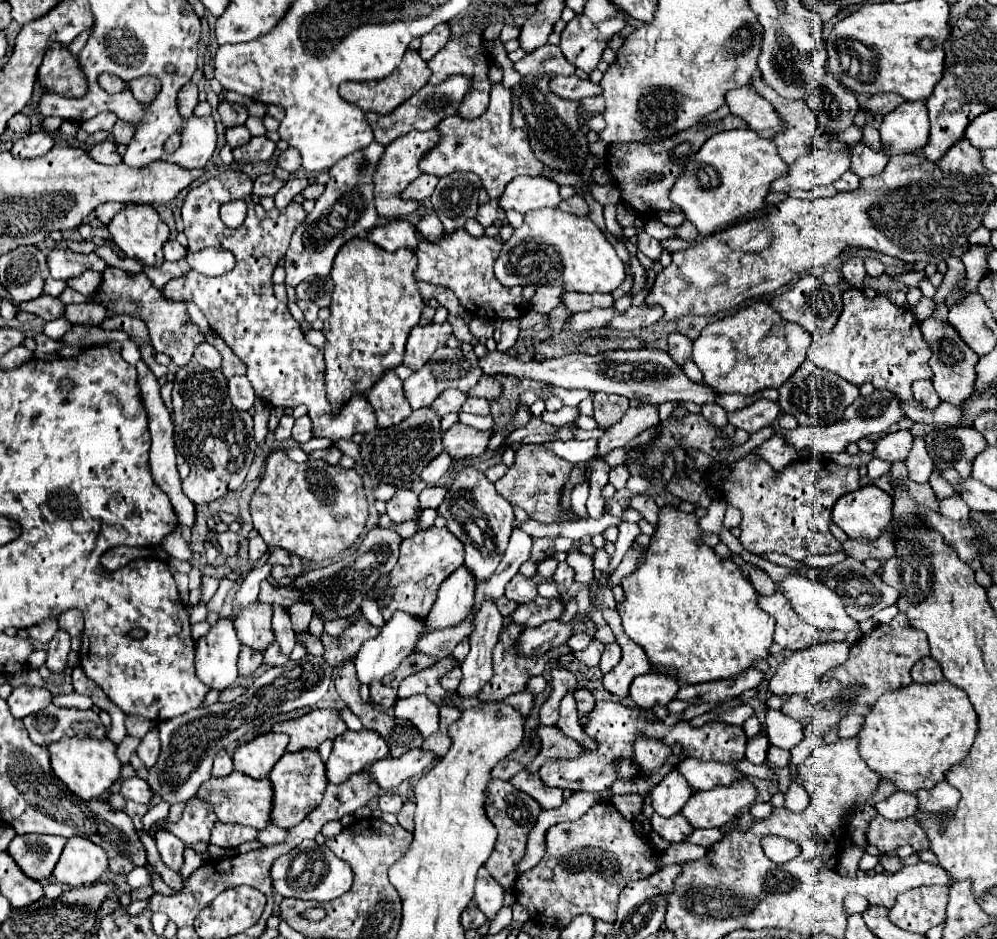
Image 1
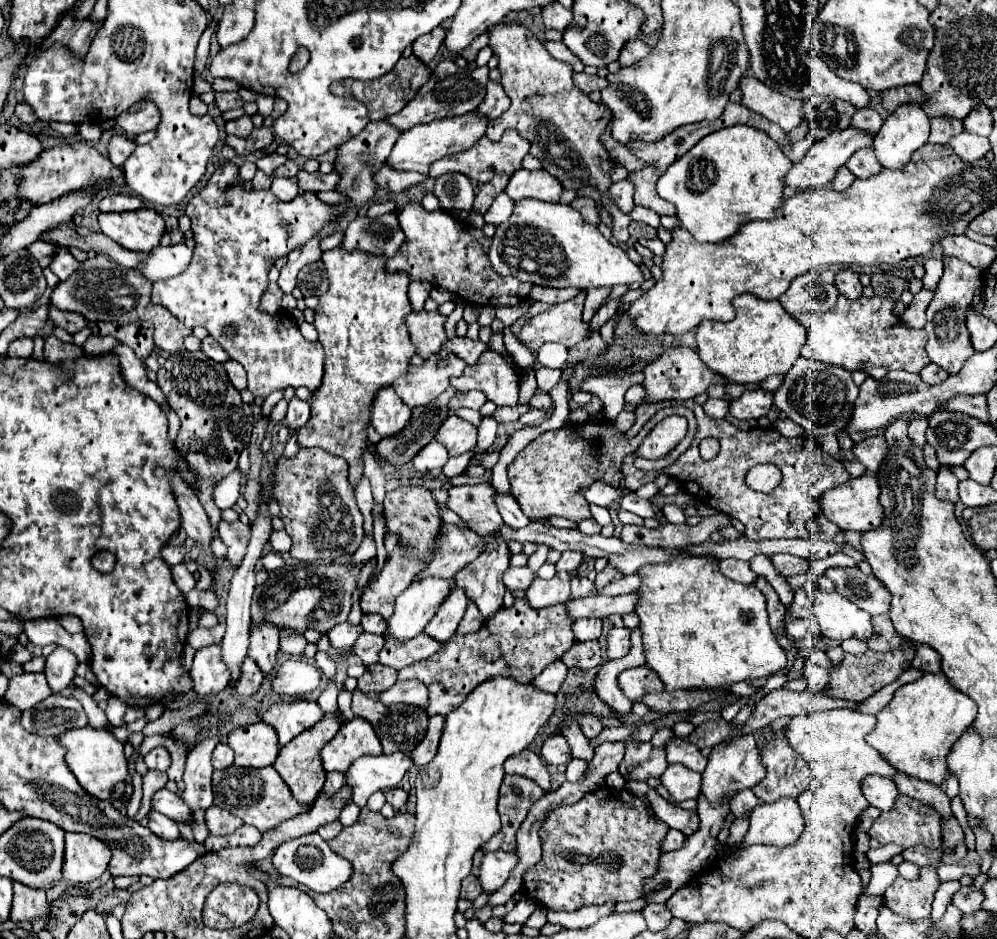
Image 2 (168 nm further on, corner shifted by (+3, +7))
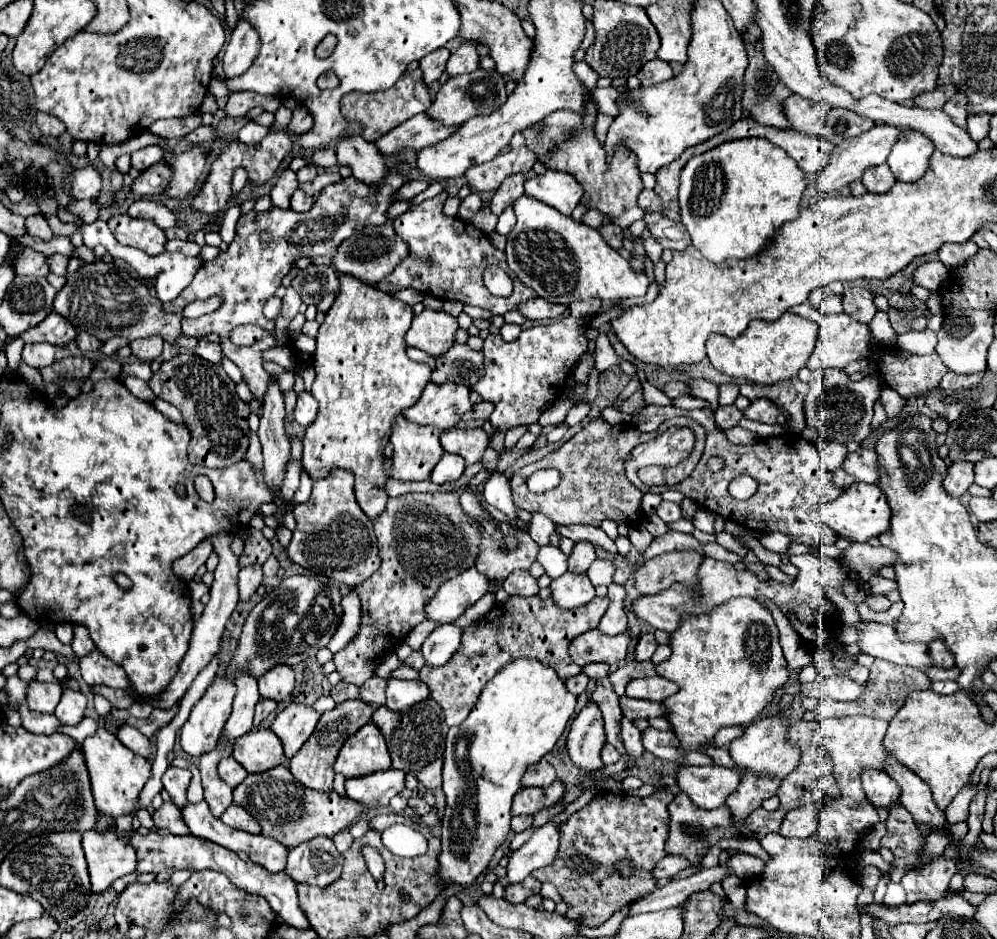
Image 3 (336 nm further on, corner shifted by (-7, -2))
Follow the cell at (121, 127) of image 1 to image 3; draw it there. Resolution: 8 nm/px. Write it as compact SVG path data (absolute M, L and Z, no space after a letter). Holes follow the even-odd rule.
M196 113L194 117L182 117L182 119L160 119L150 125L150 133L162 137L162 139L172 139L172 137L186 137L190 131L202 125L202 115Z

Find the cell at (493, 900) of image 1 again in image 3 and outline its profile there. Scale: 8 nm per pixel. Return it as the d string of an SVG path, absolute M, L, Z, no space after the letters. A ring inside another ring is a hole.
M550 821L538 827L530 841L526 841L518 851L512 853L508 863L508 881L520 883L524 881L534 869L550 865L558 855L560 845L560 829L566 821Z

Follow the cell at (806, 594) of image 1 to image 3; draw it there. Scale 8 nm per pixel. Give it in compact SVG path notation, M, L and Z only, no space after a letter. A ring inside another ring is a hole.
M860 621L856 627L862 633L858 639L858 645L862 647L864 653L890 661L890 663L896 663L896 665L914 667L920 671L928 671L934 667L934 661L928 653L928 645L900 641L900 637L892 625Z

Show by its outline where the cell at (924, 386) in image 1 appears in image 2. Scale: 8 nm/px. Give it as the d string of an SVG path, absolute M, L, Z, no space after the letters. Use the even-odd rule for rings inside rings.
M928 364L928 366L922 368L920 378L922 378L926 384L942 384L942 382L948 378L948 372L942 372L942 368L938 368L936 364Z

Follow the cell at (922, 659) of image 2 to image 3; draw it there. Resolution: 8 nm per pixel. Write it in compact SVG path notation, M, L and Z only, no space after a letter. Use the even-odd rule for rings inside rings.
M934 639L930 645L928 645L928 649L932 649L932 659L934 659L934 663L938 665L938 667L942 667L942 669L952 669L954 667L954 657L952 657L952 653L944 647L944 639Z

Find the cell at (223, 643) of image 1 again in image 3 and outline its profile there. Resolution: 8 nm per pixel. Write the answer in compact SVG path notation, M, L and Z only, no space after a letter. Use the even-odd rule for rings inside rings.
M224 677L212 681L180 731L180 745L184 753L200 759L204 753L216 749L222 727L232 713L234 695L236 687L230 681L224 681Z

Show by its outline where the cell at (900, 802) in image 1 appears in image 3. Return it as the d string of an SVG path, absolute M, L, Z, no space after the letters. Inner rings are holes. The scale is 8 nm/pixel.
M864 769L862 787L866 799L876 807L892 807L900 799L900 789L896 789L896 781L892 781L892 777L888 777L884 771Z

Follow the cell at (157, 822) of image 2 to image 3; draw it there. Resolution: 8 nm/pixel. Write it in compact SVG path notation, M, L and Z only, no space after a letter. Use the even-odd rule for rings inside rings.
M164 801L162 807L152 813L152 817L154 817L156 829L166 829L172 835L188 835L190 833L188 825L182 819L180 809L176 809L176 805L172 805L170 801Z

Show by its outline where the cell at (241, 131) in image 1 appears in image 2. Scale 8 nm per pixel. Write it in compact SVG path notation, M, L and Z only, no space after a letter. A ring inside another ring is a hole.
M242 116L242 118L238 118L238 120L228 120L226 122L226 132L228 134L234 134L234 136L240 136L240 138L246 138L246 136L250 136L250 132L254 130L254 126L252 126L252 120L250 120L250 116Z

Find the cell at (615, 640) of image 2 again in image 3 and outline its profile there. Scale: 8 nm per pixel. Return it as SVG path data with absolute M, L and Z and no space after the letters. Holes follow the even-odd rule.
M644 633L640 637L638 645L636 645L636 659L638 661L650 661L652 655L654 655L654 651L656 651L656 647L658 647L656 637L652 633Z

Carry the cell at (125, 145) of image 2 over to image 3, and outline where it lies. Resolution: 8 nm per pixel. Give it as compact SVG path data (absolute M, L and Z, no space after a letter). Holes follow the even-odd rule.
M152 145L152 147L144 147L136 153L132 153L132 167L138 169L138 171L144 171L148 169L150 165L158 163L162 157L164 157L164 149L160 145Z

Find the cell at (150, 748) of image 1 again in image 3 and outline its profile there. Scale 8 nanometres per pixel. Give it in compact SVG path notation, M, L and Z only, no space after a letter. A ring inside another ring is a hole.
M168 767L168 771L162 775L162 785L170 793L178 809L188 805L186 789L190 785L190 779L192 779L192 773L188 769L178 769L178 767Z

